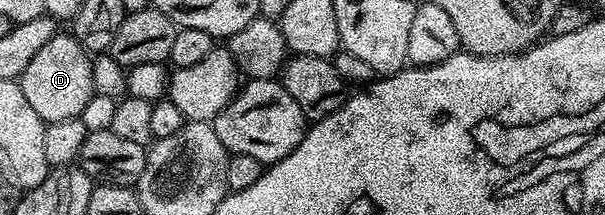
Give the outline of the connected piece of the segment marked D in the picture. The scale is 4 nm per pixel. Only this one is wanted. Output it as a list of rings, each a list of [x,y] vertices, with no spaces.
[[[55,35],[32,55],[28,67],[24,67],[20,84],[24,99],[28,99],[32,111],[36,111],[42,121],[49,123],[82,116],[84,107],[88,107],[88,99],[95,94],[91,60],[91,54],[72,35]]]

